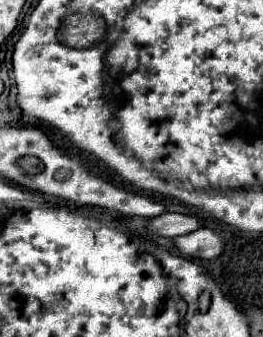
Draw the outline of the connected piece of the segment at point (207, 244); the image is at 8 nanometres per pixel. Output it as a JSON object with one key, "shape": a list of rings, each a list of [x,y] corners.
{"shape":[[[200,228],[186,236],[178,236],[174,238],[174,244],[180,252],[200,260],[214,260],[224,252],[224,240],[210,228]]]}

